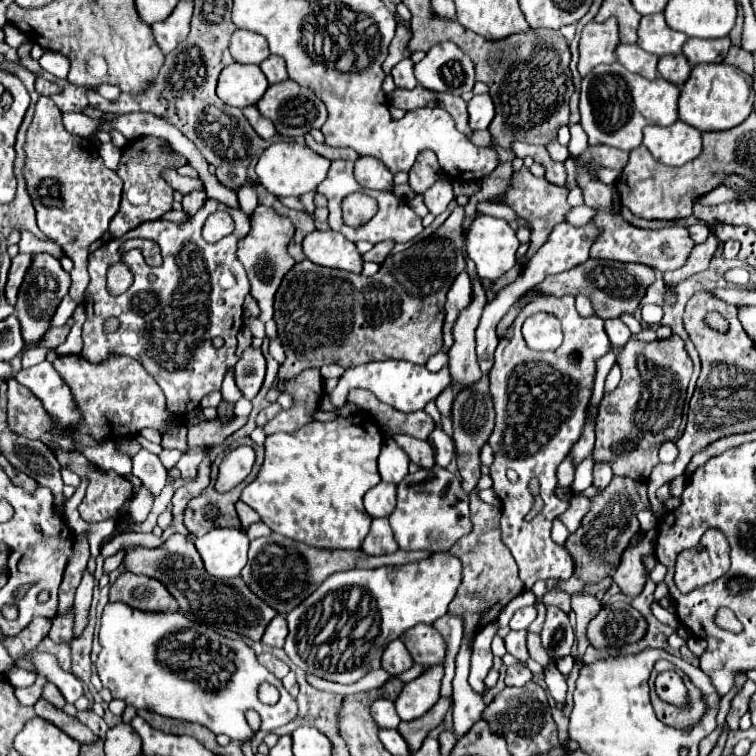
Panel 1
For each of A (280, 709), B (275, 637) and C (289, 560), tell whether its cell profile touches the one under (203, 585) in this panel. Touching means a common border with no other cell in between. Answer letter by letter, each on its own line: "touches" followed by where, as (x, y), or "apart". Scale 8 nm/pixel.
A: touches (197, 621)
B: touches (266, 627)
C: touches (257, 595)

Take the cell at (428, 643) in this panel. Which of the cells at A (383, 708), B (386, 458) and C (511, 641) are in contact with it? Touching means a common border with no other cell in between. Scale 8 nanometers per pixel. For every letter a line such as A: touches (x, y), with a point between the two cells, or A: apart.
A: apart
B: apart
C: apart

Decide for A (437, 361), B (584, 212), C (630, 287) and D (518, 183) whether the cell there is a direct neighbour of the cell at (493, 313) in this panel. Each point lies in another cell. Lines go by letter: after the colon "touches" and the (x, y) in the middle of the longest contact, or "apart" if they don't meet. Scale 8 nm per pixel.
A: apart
B: touches (577, 225)
C: touches (561, 272)
D: touches (546, 239)

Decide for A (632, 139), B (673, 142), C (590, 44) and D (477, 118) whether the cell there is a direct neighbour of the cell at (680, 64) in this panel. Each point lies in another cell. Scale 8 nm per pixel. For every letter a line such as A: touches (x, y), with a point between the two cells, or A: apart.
A: touches (671, 82)
B: apart
C: apart
D: apart

